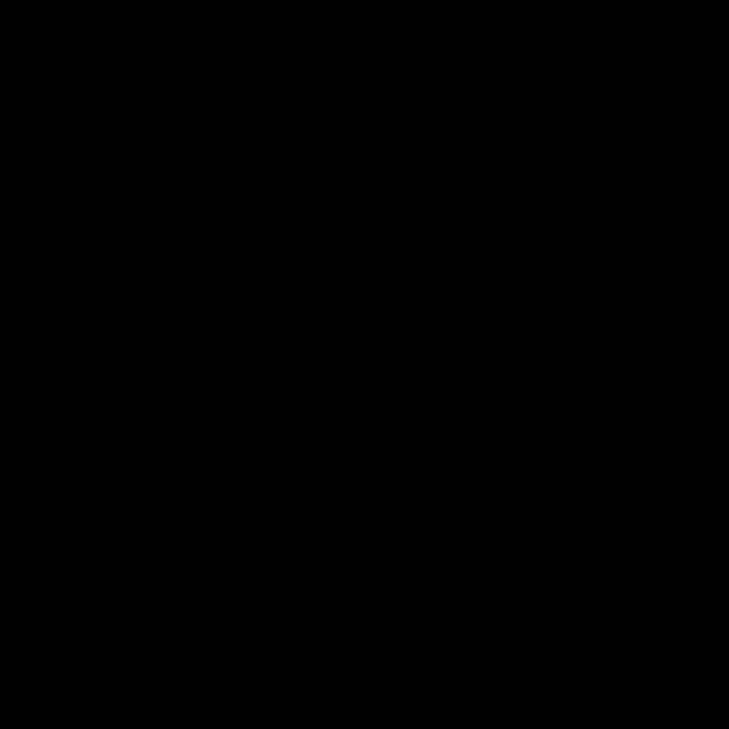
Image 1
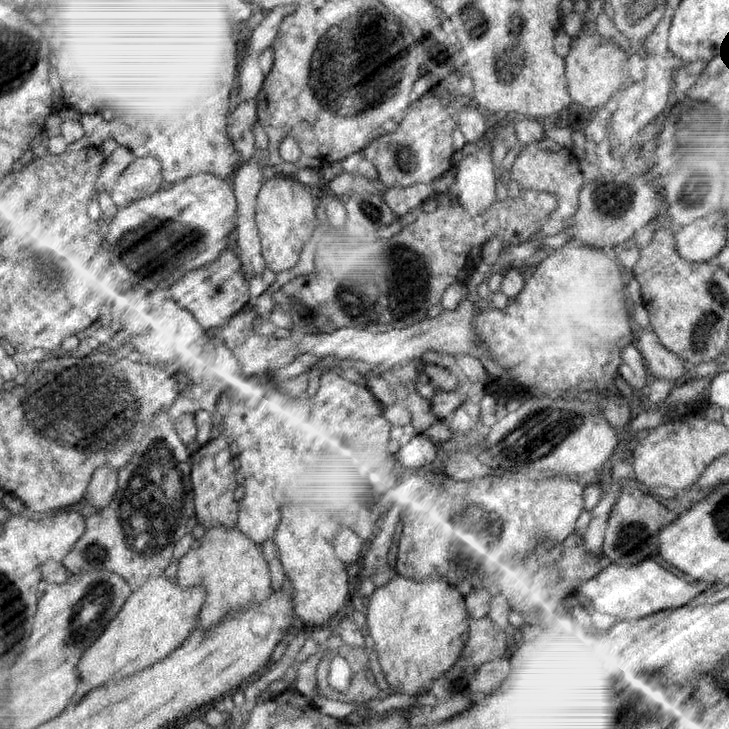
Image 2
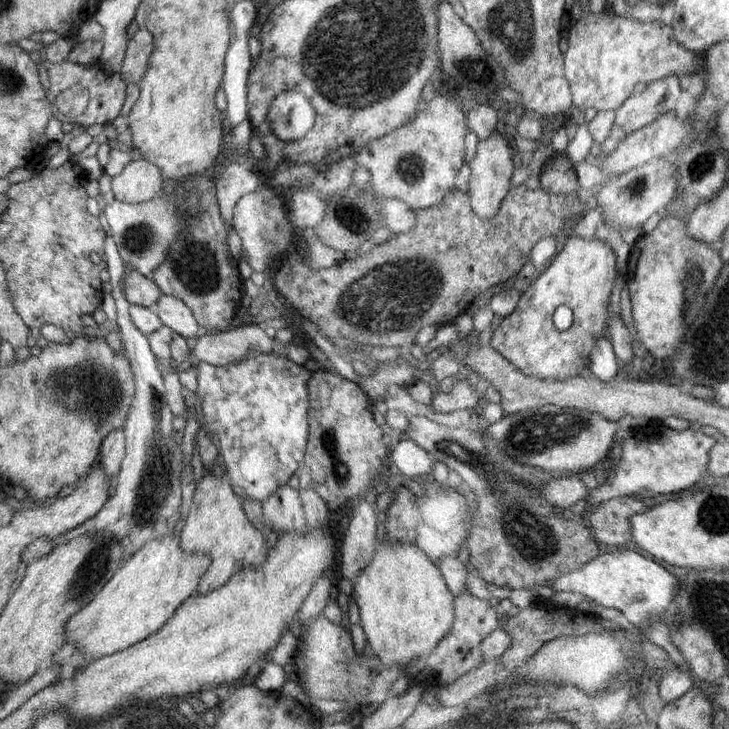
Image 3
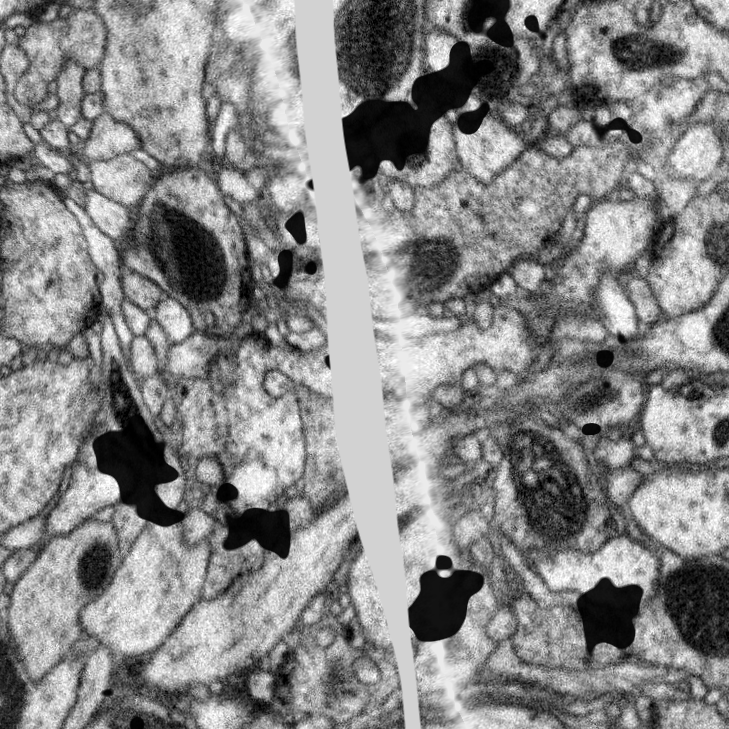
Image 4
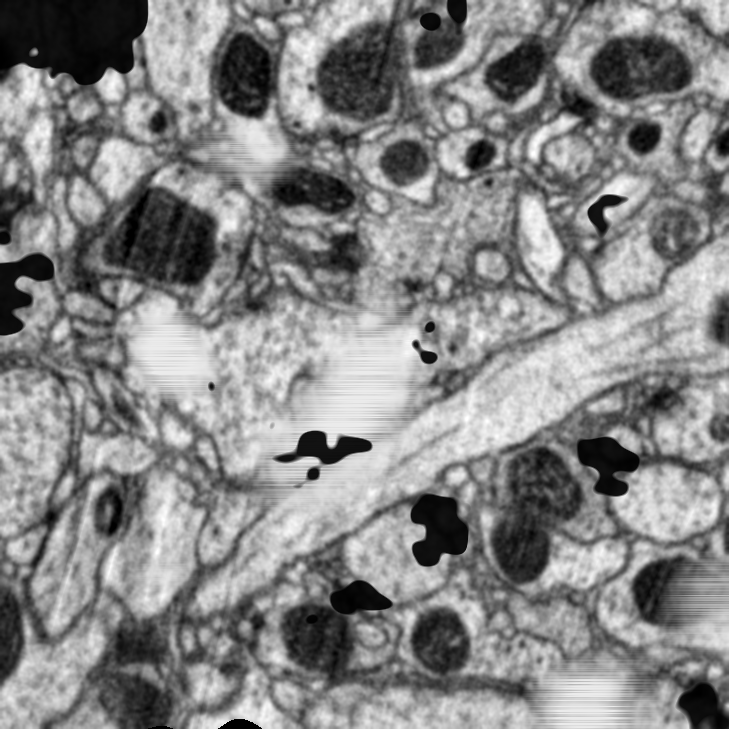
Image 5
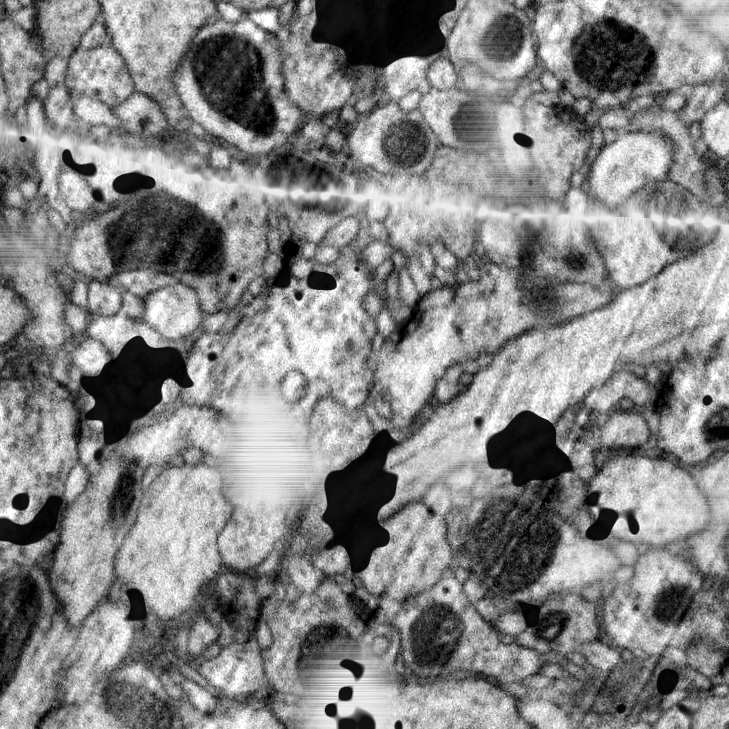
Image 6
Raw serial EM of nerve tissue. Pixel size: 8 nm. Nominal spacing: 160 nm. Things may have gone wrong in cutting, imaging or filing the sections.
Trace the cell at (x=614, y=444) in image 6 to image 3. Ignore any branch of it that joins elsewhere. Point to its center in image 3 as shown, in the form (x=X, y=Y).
(x=566, y=492)

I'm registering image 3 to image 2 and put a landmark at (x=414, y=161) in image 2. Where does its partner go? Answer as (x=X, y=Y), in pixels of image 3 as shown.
(x=428, y=170)

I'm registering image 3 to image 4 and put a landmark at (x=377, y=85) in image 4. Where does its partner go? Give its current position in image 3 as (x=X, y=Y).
(x=371, y=90)

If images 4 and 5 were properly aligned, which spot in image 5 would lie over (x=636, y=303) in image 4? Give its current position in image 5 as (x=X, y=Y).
(x=602, y=308)

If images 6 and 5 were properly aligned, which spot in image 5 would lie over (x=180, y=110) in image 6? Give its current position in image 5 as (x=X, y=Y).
(x=193, y=104)

